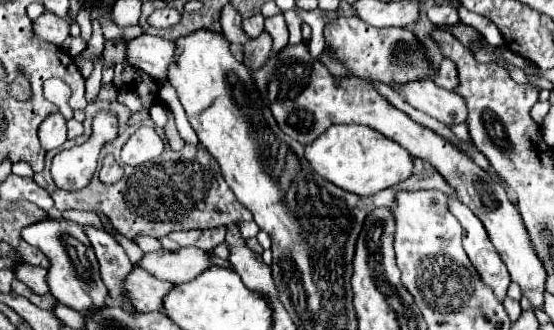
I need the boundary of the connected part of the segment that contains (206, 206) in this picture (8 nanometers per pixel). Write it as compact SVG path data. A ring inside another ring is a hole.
M98 99L95 103L89 104L85 109L85 120L82 123L85 128L83 135L77 139L67 140L62 145L62 149L70 149L73 145L81 144L90 137L93 117L99 110L113 111L119 117L119 137L101 149L96 172L87 187L83 187L79 191L63 191L63 189L56 187L51 175L49 175L49 167L51 167L52 159L55 156L55 150L46 152L45 169L41 173L33 175L35 183L39 183L45 191L49 191L49 195L53 197L55 207L59 211L65 211L65 209L103 211L113 221L117 231L121 235L125 235L127 239L133 239L139 233L145 233L151 237L161 237L171 231L213 229L213 227L233 225L237 221L251 221L253 219L251 211L247 211L247 207L243 207L235 199L235 195L231 193L229 185L225 183L225 179L221 175L217 161L211 157L211 153L205 151L203 145L185 143L185 147L181 151L173 151L169 147L169 143L165 143L165 151L157 161L151 161L151 163L145 163L139 167L129 167L129 165L123 164L120 152L125 139L129 139L129 135L137 127L153 125L153 121L149 117L149 119L139 121L135 125L127 125L127 121L131 119L131 111L117 101L109 102ZM107 155L113 155L121 166L125 166L125 175L115 185L107 185L107 183L99 181L99 171Z

